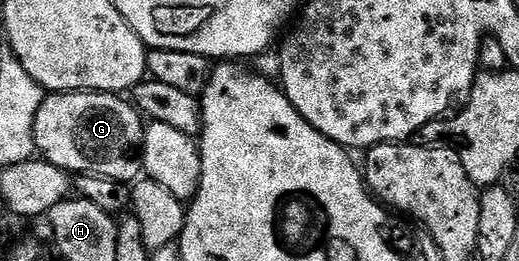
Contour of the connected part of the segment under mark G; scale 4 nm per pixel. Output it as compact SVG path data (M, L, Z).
M57 92L44 95L33 126L35 151L69 174L92 172L124 182L140 179L143 172L144 117L130 99L110 92Z

